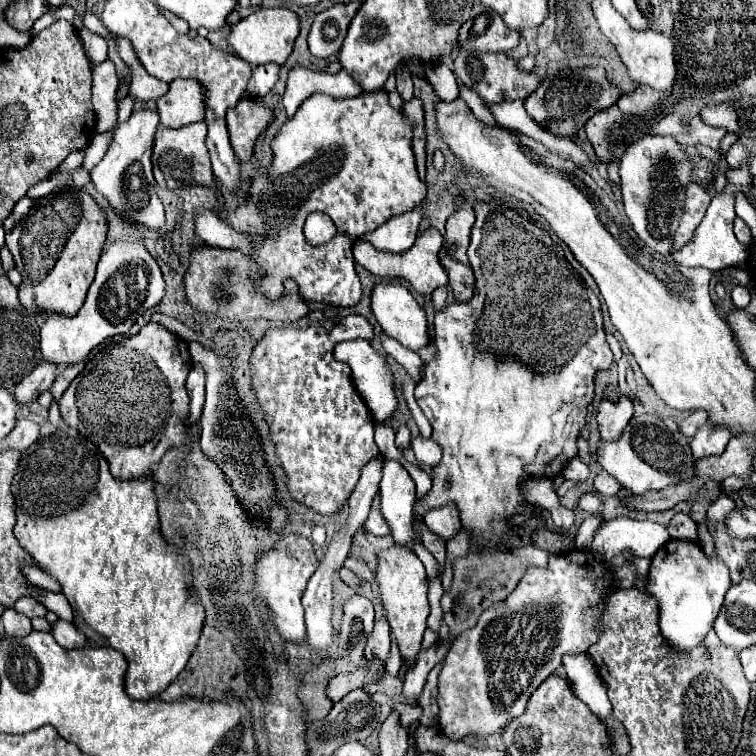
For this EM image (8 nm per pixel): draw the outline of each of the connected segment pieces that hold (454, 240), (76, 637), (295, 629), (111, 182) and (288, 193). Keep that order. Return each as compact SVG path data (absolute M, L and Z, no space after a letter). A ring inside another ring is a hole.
M463 200L461 206L447 218L447 224L445 224L445 230L447 230L445 244L449 246L447 252L463 264L469 264L467 246L469 246L469 234L471 234L473 222L475 222L473 208L467 200Z
M57 620L53 624L53 636L55 640L67 648L67 650L73 650L73 648L85 648L89 644L89 640L85 638L85 634L81 630L77 630L73 624L65 622L65 620Z
M299 534L283 536L269 552L261 554L261 560L257 562L257 568L253 572L255 584L257 584L257 598L265 600L267 606L271 608L273 622L277 626L277 632L283 636L283 640L301 642L305 636L301 596L317 566L319 566L319 560L315 556L313 544Z
M137 110L129 120L121 122L113 130L111 144L103 160L91 170L91 180L95 188L111 202L111 206L125 218L145 224L151 230L159 230L165 224L163 204L155 192L155 178L151 172L151 150L153 136L159 124L157 110Z
M385 90L359 94L355 98L333 98L317 92L309 96L299 106L297 114L283 124L283 128L271 142L275 154L273 164L259 172L253 180L247 204L229 212L229 216L225 218L235 230L253 236L253 242L259 248L253 258L261 266L261 270L265 270L265 276L255 276L255 280L269 298L281 298L285 294L283 280L295 278L303 300L317 300L343 308L359 302L361 282L353 266L353 238L379 228L391 216L411 212L425 198L427 188L419 180L415 170L411 138L413 122L403 112L391 108ZM311 212L327 214L337 226L337 234L317 248L309 246L303 234L305 218Z

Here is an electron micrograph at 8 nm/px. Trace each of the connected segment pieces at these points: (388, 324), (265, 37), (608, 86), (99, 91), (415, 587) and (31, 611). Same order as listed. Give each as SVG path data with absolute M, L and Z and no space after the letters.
M389 282L377 284L375 290L373 290L371 308L373 308L373 314L375 314L377 322L381 324L383 332L387 336L395 338L405 348L417 352L417 350L421 350L421 348L425 348L429 344L431 338L429 338L429 322L427 322L425 310L415 302L415 298L411 296L411 292L405 286L389 284Z
M257 8L247 18L239 20L235 26L231 26L229 44L235 50L235 54L243 60L247 60L253 66L259 64L285 64L287 56L293 52L295 38L299 36L299 16L289 8Z
M601 66L563 68L559 70L557 76L547 76L539 84L539 88L525 100L525 108L547 130L561 136L573 136L577 130L585 126L585 122L591 116L615 104L619 100L619 94L621 94L621 88L607 80L605 68Z
M107 58L103 64L93 68L93 90L91 102L97 116L97 132L109 132L117 126L117 88L119 78L115 64Z
M395 544L395 546L379 552L375 578L379 582L381 600L385 606L387 620L391 624L391 632L399 644L401 660L403 660L403 664L415 662L415 658L421 650L423 630L427 628L427 616L429 616L429 602L427 602L429 583L425 566L421 564L421 560L415 556L413 550Z
M31 596L17 600L13 608L15 608L17 612L29 616L29 618L43 618L43 616L47 614L47 608L45 608L41 602L37 602L35 598L31 598Z

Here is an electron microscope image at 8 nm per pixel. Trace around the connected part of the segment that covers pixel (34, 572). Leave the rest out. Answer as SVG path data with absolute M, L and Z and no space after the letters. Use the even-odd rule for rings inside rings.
M25 565L23 566L23 574L29 582L33 582L32 584L39 588L55 593L61 592L61 585L58 581L40 568Z

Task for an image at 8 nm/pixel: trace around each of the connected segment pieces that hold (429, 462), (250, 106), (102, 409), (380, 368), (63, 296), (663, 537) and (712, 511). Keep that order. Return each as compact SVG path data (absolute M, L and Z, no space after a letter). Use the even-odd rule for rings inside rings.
M417 436L413 440L413 452L417 456L417 462L421 462L423 466L437 466L441 460L441 448L429 438L425 440L423 436Z
M249 96L241 98L237 106L227 110L227 128L229 128L231 144L241 162L251 160L255 140L273 120L275 120L273 110Z
M149 322L139 330L139 334L117 344L107 344L99 352L95 352L59 400L61 418L93 444L97 444L97 448L109 460L111 474L115 478L129 480L153 474L163 454L189 436L189 430L185 426L185 418L189 412L185 378L191 370L191 356L187 348L187 342L177 338L165 326Z
M351 340L351 342L339 342L333 350L333 356L341 362L347 362L353 370L353 382L355 388L359 390L361 398L369 406L373 418L377 422L383 422L397 410L397 396L395 396L395 386L393 386L393 372L389 370L389 364L383 356L379 356L367 340Z
M63 186L51 192L49 196L37 198L35 206L29 210L25 218L21 218L11 232L7 232L7 248L11 250L17 270L23 276L23 284L19 288L19 298L27 310L45 310L47 314L59 312L67 316L75 316L75 312L83 306L87 288L95 278L95 268L107 238L107 216L97 206L97 202L85 192L85 188L77 186Z
M615 518L609 522L601 522L593 538L593 552L605 564L611 564L611 560L623 550L631 550L637 556L651 558L667 540L669 532L663 524L651 520Z
M719 494L719 498L709 506L707 518L713 520L713 522L725 522L725 516L727 516L731 510L735 510L735 500Z

